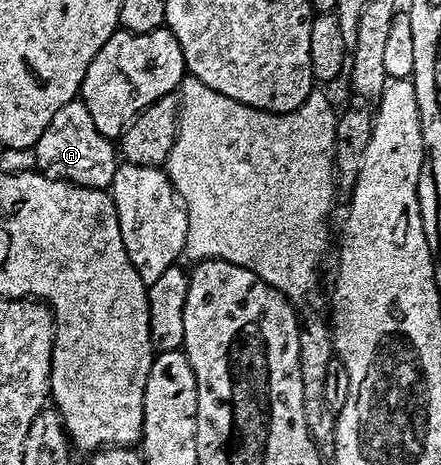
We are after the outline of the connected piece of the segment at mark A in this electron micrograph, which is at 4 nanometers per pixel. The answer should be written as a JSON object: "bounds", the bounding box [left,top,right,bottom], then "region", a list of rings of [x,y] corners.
{"bounds":[35,98,118,189],"region":[[[78,98],[66,102],[66,106],[50,118],[50,126],[42,130],[42,138],[38,138],[35,149],[36,168],[43,175],[80,184],[83,188],[107,189],[118,167],[117,145],[109,137],[98,134],[90,110],[86,110]]]}

